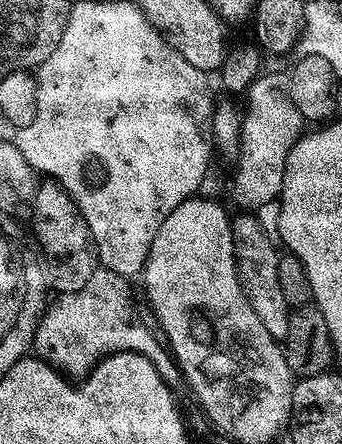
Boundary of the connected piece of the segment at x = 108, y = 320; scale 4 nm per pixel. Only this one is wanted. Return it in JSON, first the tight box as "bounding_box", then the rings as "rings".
{"bounding_box":[33,267,188,394],"rings":[[[99,267],[90,276],[88,283],[80,287],[80,291],[55,296],[55,301],[51,300],[45,306],[38,319],[33,352],[70,379],[85,378],[98,362],[114,353],[139,353],[149,359],[156,371],[160,371],[160,379],[164,379],[171,393],[185,394],[188,386],[182,370],[178,368],[178,362],[174,360],[169,348],[156,336],[155,330],[150,330],[138,318],[138,313],[134,310],[135,294],[132,289],[122,287],[126,280],[127,278],[116,275],[116,271]]]}

